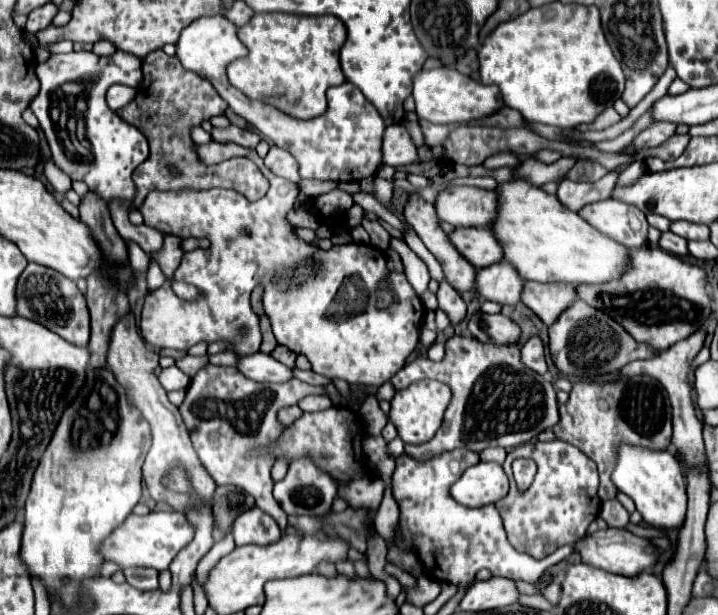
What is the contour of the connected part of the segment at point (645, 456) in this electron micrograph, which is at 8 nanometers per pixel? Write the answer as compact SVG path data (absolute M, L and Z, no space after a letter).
M620 446L618 462L612 472L612 480L616 488L628 494L636 510L642 514L644 522L654 528L680 528L686 516L686 478L676 462L676 458L668 452L654 452L640 446Z

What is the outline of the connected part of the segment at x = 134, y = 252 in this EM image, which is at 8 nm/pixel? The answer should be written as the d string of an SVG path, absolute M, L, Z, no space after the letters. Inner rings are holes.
M128 242L128 252L130 252L130 266L134 272L146 272L148 270L148 264L150 264L150 258L148 254L144 254L144 250L134 244L134 242Z

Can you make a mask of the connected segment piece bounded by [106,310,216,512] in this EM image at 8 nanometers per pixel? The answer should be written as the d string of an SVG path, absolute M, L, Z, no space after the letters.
M132 310L122 320L118 320L114 324L114 328L110 332L110 344L108 344L106 362L112 368L112 372L116 374L118 382L128 390L128 396L130 396L132 404L136 408L140 408L142 416L148 420L148 424L152 428L152 448L150 448L150 452L146 456L146 462L144 462L144 468L142 468L142 474L144 474L144 480L148 484L150 496L156 502L168 504L176 512L184 512L188 508L188 496L168 492L162 486L164 472L168 472L172 462L180 462L180 464L184 464L184 468L190 474L190 480L194 482L194 488L196 488L196 494L198 494L198 502L204 502L204 504L212 506L212 496L214 496L214 490L216 490L216 482L206 472L206 468L200 464L200 460L198 460L198 456L196 456L196 452L194 452L194 448L190 444L190 436L188 436L188 430L186 430L186 426L182 422L182 416L180 416L178 408L166 398L166 390L160 386L158 376L154 374L154 370L158 366L158 358L160 358L158 352L152 352L146 346L146 342L142 340L142 336L138 334Z

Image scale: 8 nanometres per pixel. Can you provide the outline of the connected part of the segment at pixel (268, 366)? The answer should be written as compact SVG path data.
M262 352L240 358L238 368L256 382L288 382L294 378L292 368L284 366L282 362L274 360L270 354L262 354Z

